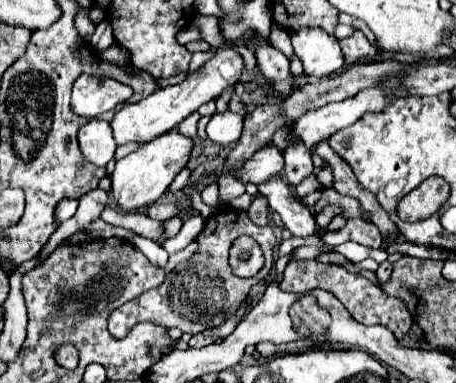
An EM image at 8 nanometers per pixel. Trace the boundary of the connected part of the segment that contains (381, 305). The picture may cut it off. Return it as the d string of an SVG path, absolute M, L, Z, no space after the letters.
M290 260L286 270L284 270L284 278L280 282L280 288L286 292L296 292L296 294L304 294L304 292L314 290L314 288L330 290L348 308L348 312L352 314L352 318L356 322L382 324L388 330L392 330L398 340L402 340L402 336L408 334L408 330L412 326L412 314L408 314L408 308L404 306L404 302L384 294L378 284L374 284L362 276L354 276L354 274L346 272L342 266L322 264L318 260Z

